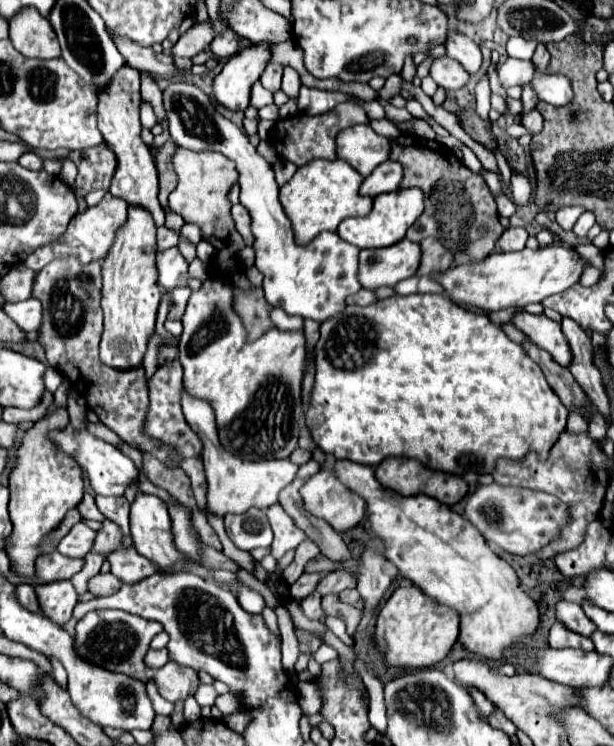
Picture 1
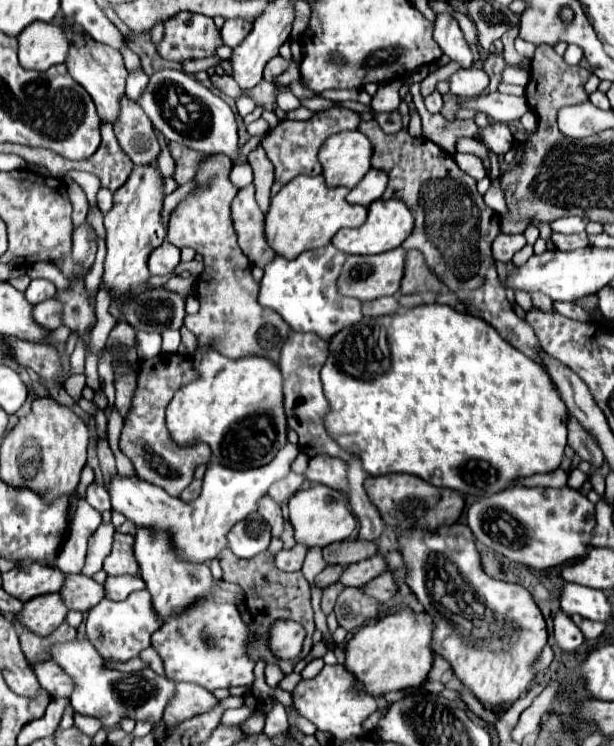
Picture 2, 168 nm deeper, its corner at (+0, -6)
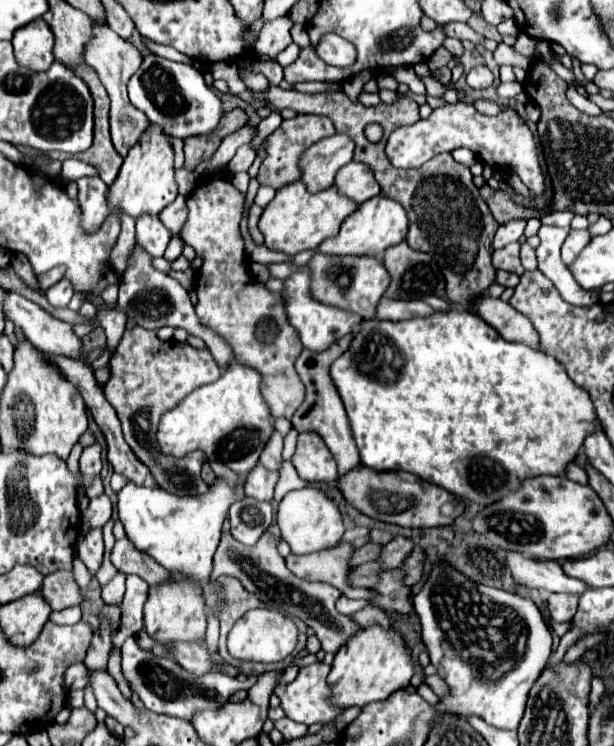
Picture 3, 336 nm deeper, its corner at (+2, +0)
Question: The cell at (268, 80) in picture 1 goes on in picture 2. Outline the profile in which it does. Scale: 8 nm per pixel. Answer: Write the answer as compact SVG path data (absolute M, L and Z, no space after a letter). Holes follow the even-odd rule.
M276 55L276 57L272 57L272 59L266 63L266 67L264 67L264 79L272 83L276 75L280 75L282 71L286 71L288 63L290 63L290 61L288 61L288 59L284 59L282 55Z

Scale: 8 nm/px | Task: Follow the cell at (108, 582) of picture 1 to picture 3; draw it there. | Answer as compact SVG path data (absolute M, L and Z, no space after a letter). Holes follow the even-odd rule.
M66 569L46 575L40 593L42 597L46 597L46 601L54 611L62 611L66 607L74 607L84 601L84 593L80 585L76 583L72 571Z

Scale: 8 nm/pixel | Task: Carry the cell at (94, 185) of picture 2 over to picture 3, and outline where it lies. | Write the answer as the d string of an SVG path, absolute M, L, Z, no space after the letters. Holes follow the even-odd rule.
M82 177L76 183L78 203L82 209L82 229L84 233L96 233L110 215L110 207L106 205L108 185L100 177Z

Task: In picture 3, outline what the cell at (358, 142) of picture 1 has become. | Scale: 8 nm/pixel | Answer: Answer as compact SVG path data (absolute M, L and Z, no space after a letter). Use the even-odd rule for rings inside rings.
M340 133L310 145L302 157L302 181L306 183L308 191L318 193L330 187L336 173L352 161L354 149L354 141Z

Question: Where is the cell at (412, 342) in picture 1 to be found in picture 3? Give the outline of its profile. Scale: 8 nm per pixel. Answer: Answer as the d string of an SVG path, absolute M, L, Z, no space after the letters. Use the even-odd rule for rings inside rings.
M448 309L448 311L434 311L428 317L414 317L406 321L382 321L382 319L364 319L360 323L360 331L352 335L350 347L332 363L330 367L332 383L346 407L350 427L356 439L356 445L360 449L362 465L374 469L374 471L408 471L414 473L434 485L444 487L446 491L466 497L472 503L478 505L490 505L498 501L498 497L504 497L504 493L510 493L518 489L518 483L526 477L538 477L538 475L564 475L566 465L576 457L578 449L582 447L584 439L594 431L596 413L592 407L592 401L588 393L574 385L574 381L566 375L564 367L550 355L538 353L522 343L510 343L504 341L496 329L492 329L484 319L474 315L466 309Z

